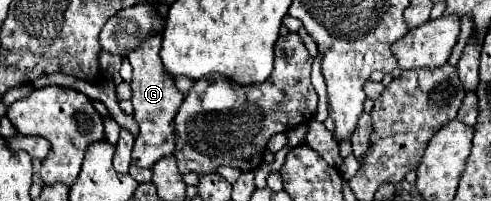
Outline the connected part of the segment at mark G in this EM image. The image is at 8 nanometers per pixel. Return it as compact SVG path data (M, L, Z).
M159 31L149 35L149 39L143 41L127 57L133 67L133 81L131 81L131 89L133 89L131 101L133 101L133 109L135 109L133 117L139 123L139 137L133 147L133 165L135 167L151 167L161 157L171 155L175 149L173 117L175 117L179 105L183 103L183 93L175 87L175 79L169 77L169 73L165 73L165 69L161 65L161 57L159 57L161 39L163 39L163 33L159 33Z

